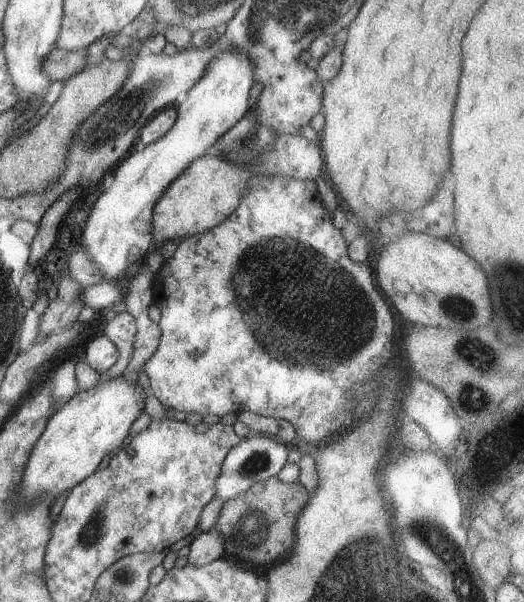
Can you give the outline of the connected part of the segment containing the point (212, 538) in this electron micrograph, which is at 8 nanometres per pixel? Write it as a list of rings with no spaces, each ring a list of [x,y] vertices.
[[[215,528],[203,531],[191,544],[188,564],[203,566],[225,557],[225,538]]]

